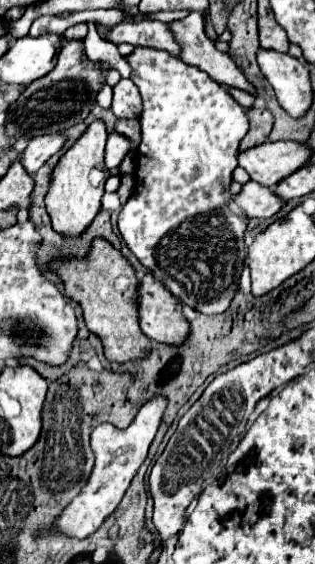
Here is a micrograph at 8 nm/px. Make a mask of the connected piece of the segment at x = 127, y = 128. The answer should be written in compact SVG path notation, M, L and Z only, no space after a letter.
M122 119L122 121L116 123L114 129L132 141L132 151L138 149L138 143L140 143L140 123L138 123L138 119L130 119L130 121Z

